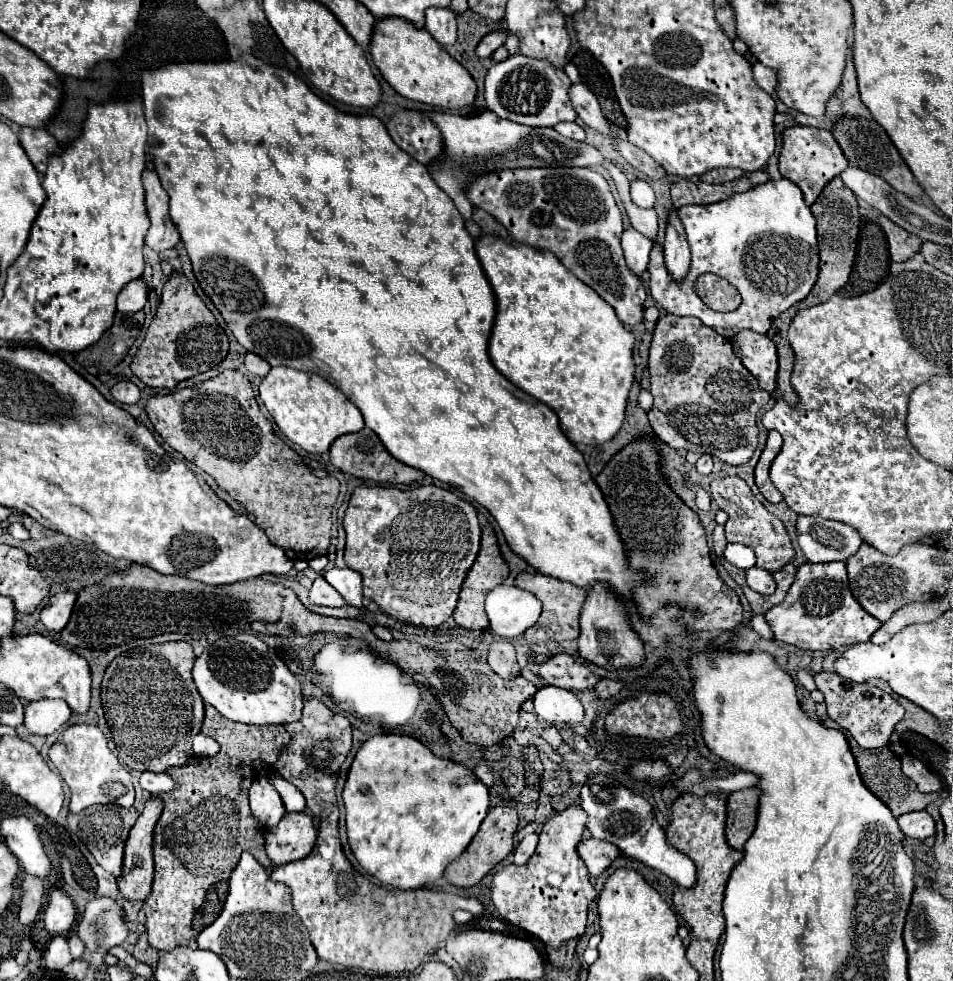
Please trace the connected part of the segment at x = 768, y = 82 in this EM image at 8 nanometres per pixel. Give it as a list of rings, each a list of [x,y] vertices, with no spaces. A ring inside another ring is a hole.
[[[755,63],[755,65],[753,65],[753,77],[755,77],[757,85],[759,85],[763,91],[767,91],[769,95],[775,93],[775,83],[777,83],[777,79],[779,79],[779,75],[775,73],[775,69],[767,69],[767,67]]]

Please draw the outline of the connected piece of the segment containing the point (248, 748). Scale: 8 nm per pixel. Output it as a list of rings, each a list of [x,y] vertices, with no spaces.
[[[205,705],[205,721],[203,721],[201,733],[219,741],[221,751],[215,757],[207,757],[207,759],[191,757],[183,767],[167,769],[167,773],[175,779],[175,789],[171,793],[161,795],[167,805],[165,805],[165,811],[163,811],[163,815],[155,827],[153,891],[145,899],[145,903],[139,911],[139,919],[147,927],[149,943],[151,943],[151,947],[155,947],[159,951],[171,951],[179,945],[185,945],[185,947],[193,950],[198,948],[195,942],[195,932],[192,928],[193,915],[203,905],[207,889],[219,881],[225,881],[231,875],[231,871],[239,863],[239,857],[243,851],[251,851],[253,857],[263,867],[273,865],[265,853],[265,837],[263,837],[265,827],[259,825],[259,819],[255,819],[251,815],[247,791],[255,779],[253,761],[259,759],[259,761],[265,761],[269,765],[273,761],[277,761],[275,757],[291,741],[291,735],[283,729],[283,725],[257,727],[257,725],[243,725],[243,723],[229,721],[223,715],[219,715],[217,709],[211,705]]]

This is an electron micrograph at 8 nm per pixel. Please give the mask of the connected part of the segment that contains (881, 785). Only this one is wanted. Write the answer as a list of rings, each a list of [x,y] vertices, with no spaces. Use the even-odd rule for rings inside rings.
[[[847,737],[849,739],[849,747],[851,747],[851,753],[857,761],[857,767],[859,767],[859,773],[861,773],[861,779],[865,783],[865,787],[875,795],[879,797],[895,817],[901,817],[905,813],[911,813],[911,811],[921,811],[925,809],[929,803],[935,801],[935,795],[927,795],[927,793],[919,793],[915,783],[903,775],[901,771],[901,761],[897,755],[893,755],[887,747],[883,749],[875,749],[875,751],[869,751],[869,749],[861,749],[853,737]]]

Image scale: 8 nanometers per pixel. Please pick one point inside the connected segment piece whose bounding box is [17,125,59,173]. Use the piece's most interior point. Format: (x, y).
(38, 144)

